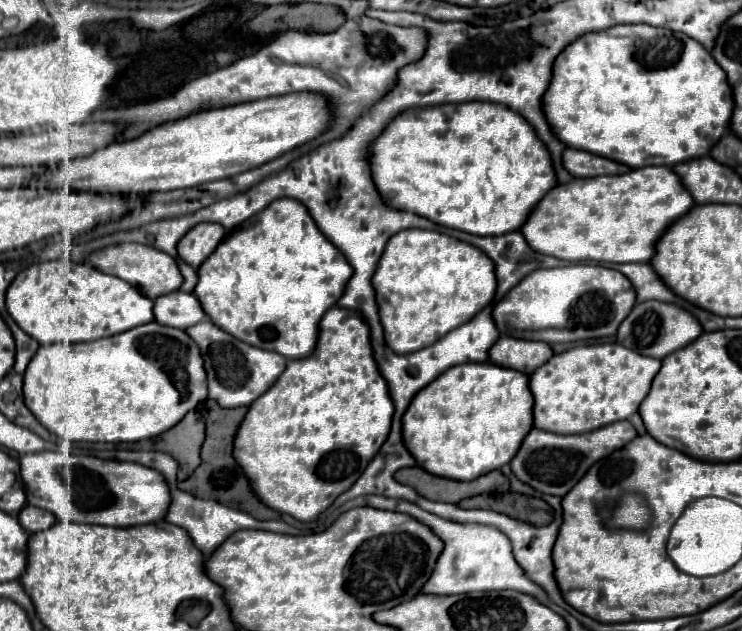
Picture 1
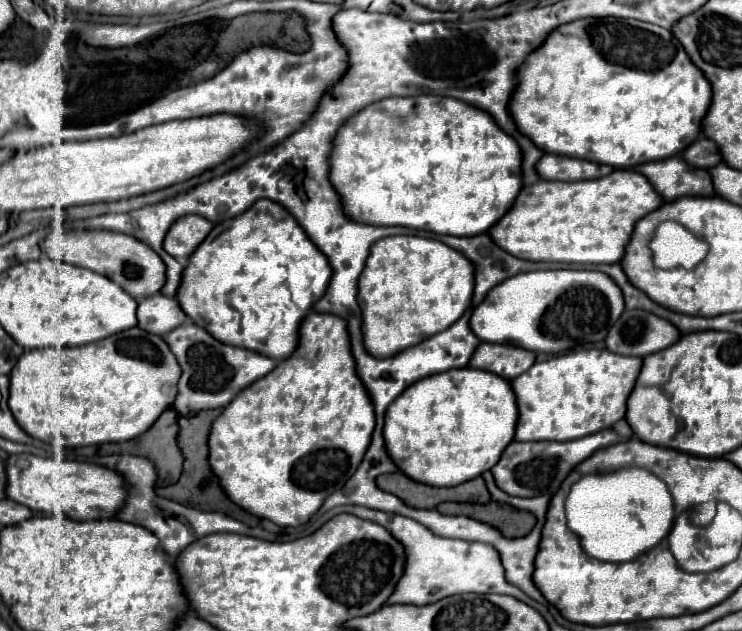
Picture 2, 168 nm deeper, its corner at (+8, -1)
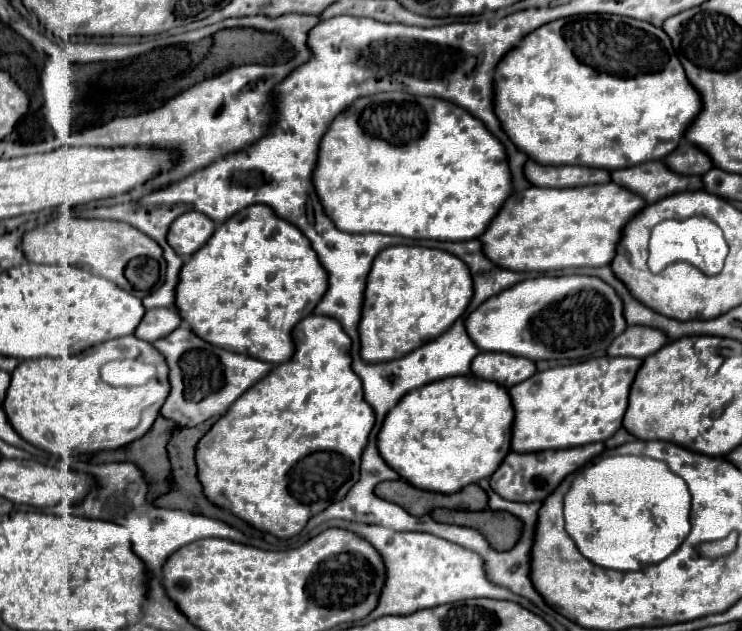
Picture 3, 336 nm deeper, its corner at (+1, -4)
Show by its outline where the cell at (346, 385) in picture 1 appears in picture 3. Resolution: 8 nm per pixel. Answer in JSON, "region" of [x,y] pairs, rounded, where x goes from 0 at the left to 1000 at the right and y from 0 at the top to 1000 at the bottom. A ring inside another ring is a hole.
{"region":[[[414,499],[398,515],[395,540],[395,569],[371,578],[360,597],[333,616],[265,705],[268,762],[279,791],[344,838],[379,854],[406,845],[422,816],[462,791],[481,765],[487,721],[505,674],[505,655],[495,642],[487,604],[473,585],[473,537],[457,509],[435,499]]]}

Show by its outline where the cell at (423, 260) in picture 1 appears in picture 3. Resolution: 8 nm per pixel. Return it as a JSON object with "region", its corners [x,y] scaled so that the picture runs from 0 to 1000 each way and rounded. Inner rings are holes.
{"region":[[[519,391],[495,439],[489,502],[484,512],[487,566],[497,575],[546,566],[565,547],[600,528],[637,474],[637,445],[619,407],[575,391]]]}

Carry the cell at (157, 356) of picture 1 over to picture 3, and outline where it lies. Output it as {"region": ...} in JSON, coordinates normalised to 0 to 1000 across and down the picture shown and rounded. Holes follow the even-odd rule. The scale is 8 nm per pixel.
{"region":[[[171,531],[125,547],[96,566],[53,566],[28,572],[15,591],[15,610],[4,648],[18,680],[42,705],[71,721],[101,721],[160,712],[193,693],[212,664],[228,620],[228,582],[222,566],[204,544]],[[152,569],[185,569],[209,578],[212,594],[190,613],[144,610],[133,588]]]}

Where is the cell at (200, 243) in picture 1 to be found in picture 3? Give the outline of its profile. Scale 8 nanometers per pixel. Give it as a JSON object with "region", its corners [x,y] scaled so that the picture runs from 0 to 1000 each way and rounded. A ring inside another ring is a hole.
{"region":[[[257,334],[247,338],[247,344],[239,344],[239,350],[233,350],[225,382],[241,407],[255,407],[279,385],[287,366],[290,353],[279,341]]]}

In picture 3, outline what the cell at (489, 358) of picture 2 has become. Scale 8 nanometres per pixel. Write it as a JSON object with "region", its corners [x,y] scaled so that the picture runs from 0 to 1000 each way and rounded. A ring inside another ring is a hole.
{"region":[[[648,556],[635,575],[637,594],[681,610],[683,616],[697,610],[699,604],[708,604],[721,588],[724,582],[716,569],[694,566],[686,559],[667,559],[667,556]]]}

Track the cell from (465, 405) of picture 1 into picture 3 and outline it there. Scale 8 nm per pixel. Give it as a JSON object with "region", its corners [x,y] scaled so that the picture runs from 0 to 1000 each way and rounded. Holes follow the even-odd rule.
{"region":[[[640,594],[602,597],[597,604],[584,604],[581,610],[570,610],[549,623],[549,629],[543,629],[543,635],[538,635],[538,642],[532,642],[527,655],[522,655],[508,689],[511,718],[522,731],[522,737],[535,746],[549,765],[573,778],[616,781],[619,775],[667,750],[678,724],[689,715],[691,664],[691,639],[686,620],[678,610],[656,601],[651,604]]]}

